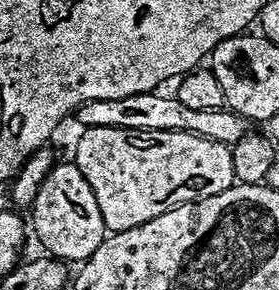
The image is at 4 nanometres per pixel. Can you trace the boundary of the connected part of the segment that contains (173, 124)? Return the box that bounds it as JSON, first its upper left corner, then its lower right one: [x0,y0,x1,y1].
[81,92,248,145]

